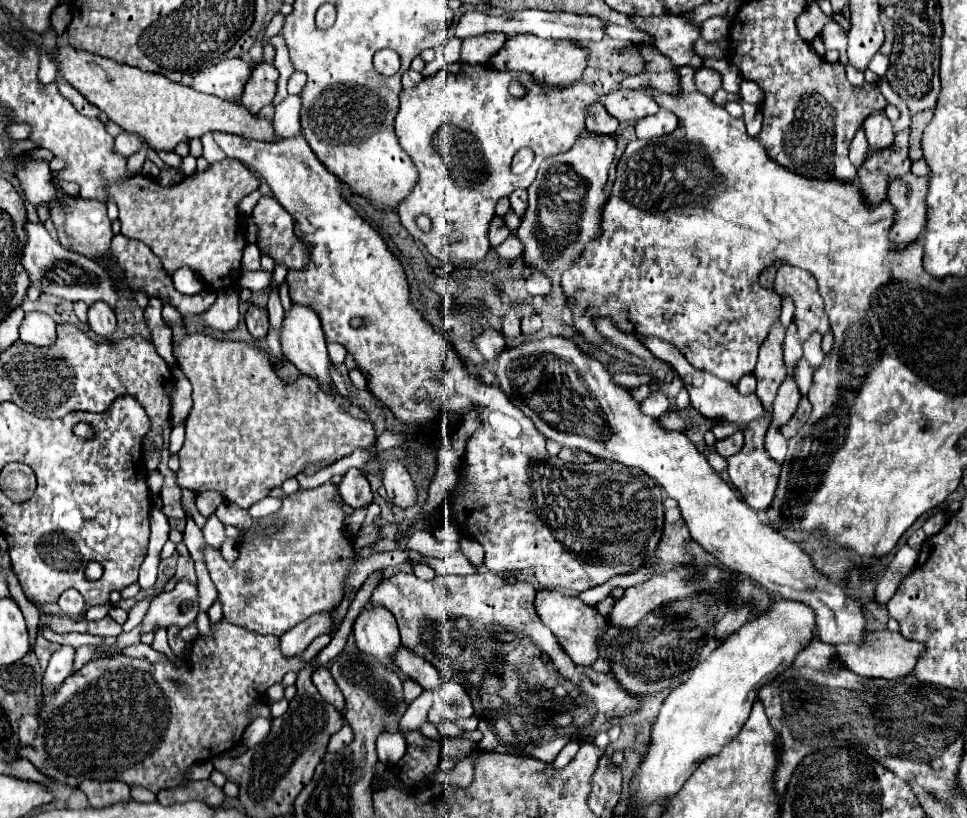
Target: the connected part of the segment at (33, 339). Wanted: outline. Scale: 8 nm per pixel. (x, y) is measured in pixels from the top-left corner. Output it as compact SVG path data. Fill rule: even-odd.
M30 312L30 314L26 314L26 318L22 322L20 340L24 344L48 348L56 340L56 322L42 312Z

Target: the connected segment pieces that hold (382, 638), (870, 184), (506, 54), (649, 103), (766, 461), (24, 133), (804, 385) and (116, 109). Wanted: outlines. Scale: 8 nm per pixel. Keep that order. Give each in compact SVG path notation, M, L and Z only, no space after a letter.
M384 608L362 612L354 622L354 640L360 652L374 656L388 670L394 668L394 656L400 648L400 634L390 612Z
M910 128L898 132L890 148L880 150L866 158L858 170L862 194L866 194L868 204L878 204L886 198L888 184L910 172L912 160L908 156Z
M516 34L506 40L502 50L492 56L492 68L496 70L526 70L532 72L540 84L566 86L578 80L588 64L588 52L574 40L542 40L534 34Z
M616 88L614 92L604 96L606 110L616 116L618 120L636 122L644 116L650 116L658 112L658 104L652 100L652 94L648 90L628 90L628 88Z
M754 420L754 424L744 426L744 446L738 454L732 454L726 458L728 462L728 476L738 490L738 494L744 498L744 502L754 510L766 510L776 494L778 488L778 476L780 476L780 464L774 462L766 448L764 448L764 434L770 420Z
M8 124L6 126L6 136L12 140L26 140L30 134L30 128L26 124Z
M802 358L800 366L796 368L796 374L794 374L798 386L800 386L800 392L802 396L806 396L810 392L810 386L812 386L812 368L808 366L808 362Z
M62 46L56 52L56 64L60 76L78 88L92 104L96 104L112 122L126 132L140 134L148 148L160 152L174 152L176 144L188 138L200 138L206 132L230 132L252 140L276 142L278 136L268 118L252 114L240 102L228 102L218 96L196 92L190 86L168 80L162 74L142 72L126 64L114 64L102 56L90 56L88 52Z

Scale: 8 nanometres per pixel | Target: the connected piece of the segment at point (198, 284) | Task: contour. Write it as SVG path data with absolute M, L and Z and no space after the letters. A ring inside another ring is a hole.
M180 268L178 272L174 272L172 274L172 282L174 282L178 292L188 294L188 296L194 296L194 294L198 294L204 288L202 278L196 272L188 270L188 268Z

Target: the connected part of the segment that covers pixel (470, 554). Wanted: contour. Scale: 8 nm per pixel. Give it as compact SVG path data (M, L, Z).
M466 540L466 542L460 542L460 548L462 548L464 556L466 556L474 566L480 566L480 564L482 564L482 556L484 556L484 552L482 552L482 546L480 546L478 542L470 542L470 540Z

